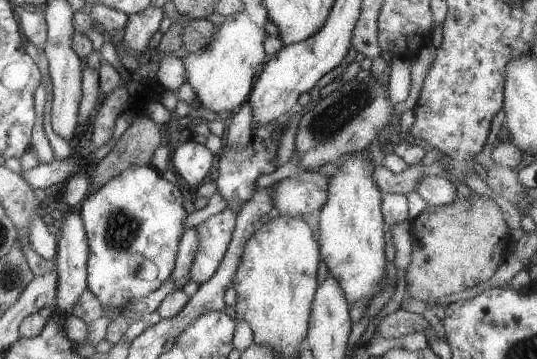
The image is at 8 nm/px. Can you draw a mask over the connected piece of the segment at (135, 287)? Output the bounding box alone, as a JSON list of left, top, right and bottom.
[78,166,187,308]

